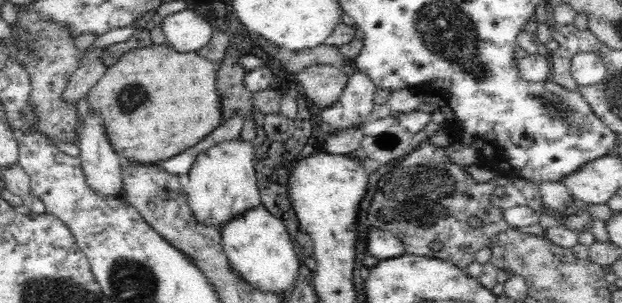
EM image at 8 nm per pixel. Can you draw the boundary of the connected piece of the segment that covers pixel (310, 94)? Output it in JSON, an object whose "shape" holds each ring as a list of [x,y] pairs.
{"shape":[[[315,65],[299,71],[296,81],[304,88],[305,100],[323,110],[340,97],[349,77],[340,67]]]}

